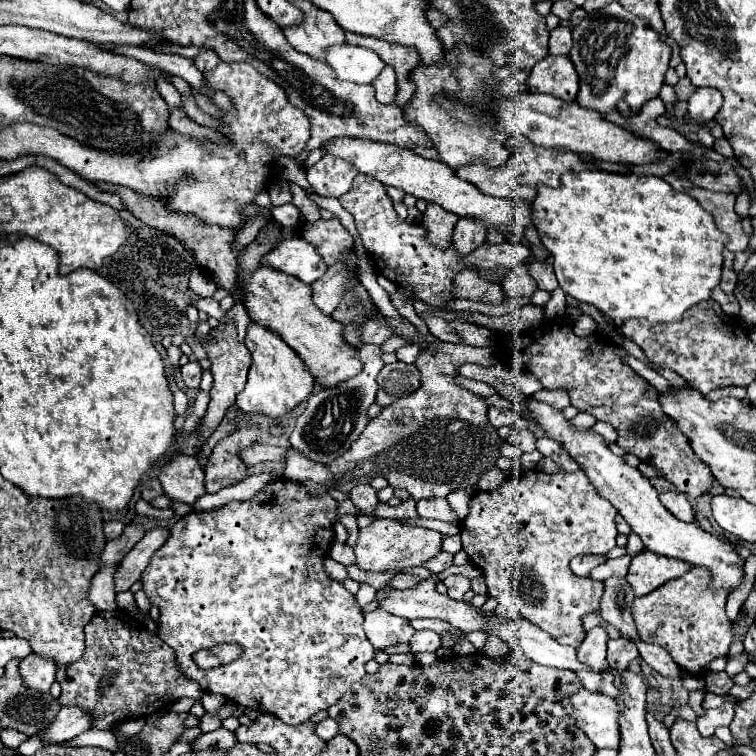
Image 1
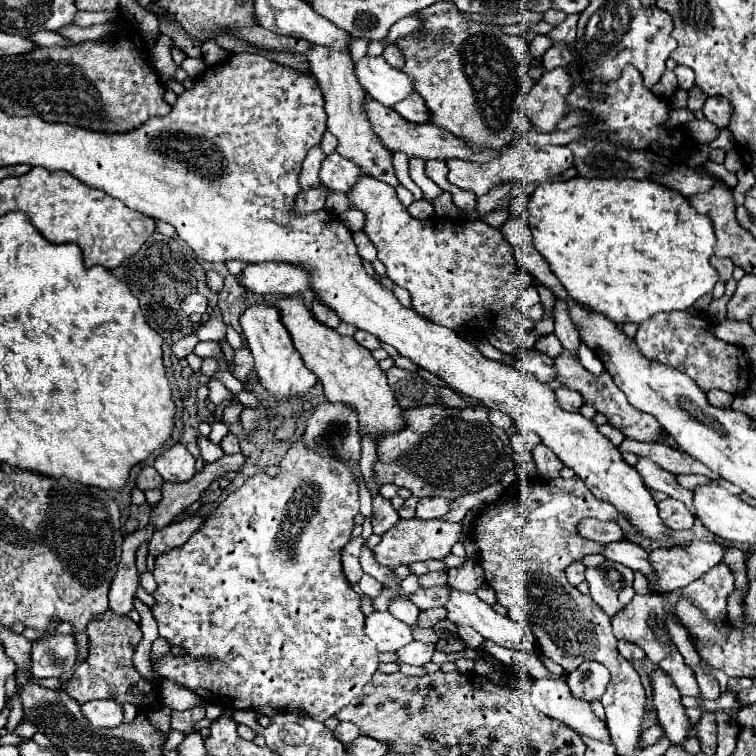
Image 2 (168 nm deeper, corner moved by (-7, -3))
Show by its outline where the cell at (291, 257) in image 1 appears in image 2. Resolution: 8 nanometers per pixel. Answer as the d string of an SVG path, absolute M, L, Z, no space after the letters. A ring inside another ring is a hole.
M286 262L250 264L240 276L240 284L254 294L300 294L310 290L308 268Z

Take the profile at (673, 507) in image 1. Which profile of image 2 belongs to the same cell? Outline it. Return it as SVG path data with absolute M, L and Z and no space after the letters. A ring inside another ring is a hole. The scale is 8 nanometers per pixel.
M666 498L666 500L658 502L658 510L660 510L660 518L664 520L664 524L670 526L672 530L692 528L692 524L694 524L694 514L680 500Z

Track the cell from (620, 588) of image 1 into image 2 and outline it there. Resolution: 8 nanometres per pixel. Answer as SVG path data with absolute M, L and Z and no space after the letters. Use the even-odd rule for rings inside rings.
M606 560L600 568L586 570L586 582L590 584L592 600L614 618L634 598L634 572L624 564Z

